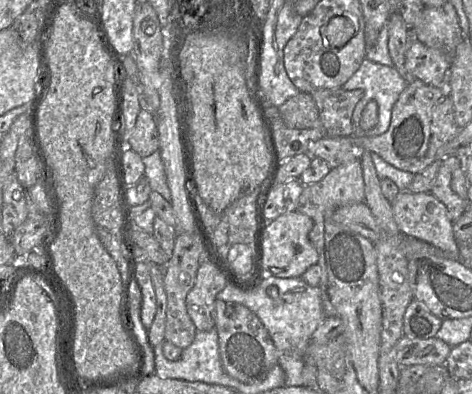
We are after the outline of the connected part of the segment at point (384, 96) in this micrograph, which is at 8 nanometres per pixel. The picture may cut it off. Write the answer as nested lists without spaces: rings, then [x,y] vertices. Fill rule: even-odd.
[[[365,58],[359,69],[342,85],[345,90],[363,92],[352,114],[356,132],[370,136],[385,133],[391,123],[394,105],[408,84],[394,66],[382,65]],[[370,101],[378,104],[378,123],[373,129],[364,131],[360,129],[360,121],[362,112]]]

